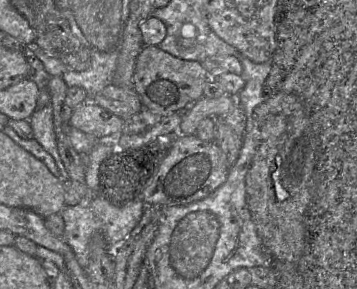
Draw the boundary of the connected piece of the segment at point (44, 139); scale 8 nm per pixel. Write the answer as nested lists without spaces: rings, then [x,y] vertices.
[[[51,104],[37,108],[29,118],[29,123],[33,138],[54,158],[58,169],[65,169],[57,149]]]

